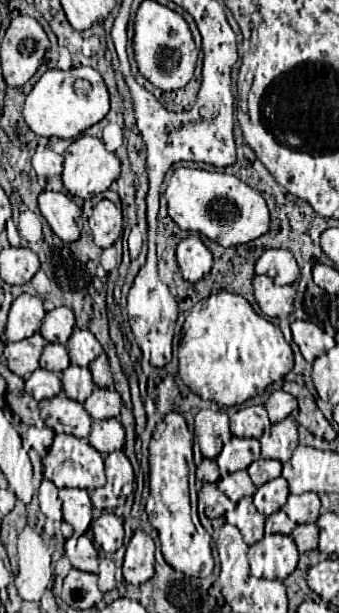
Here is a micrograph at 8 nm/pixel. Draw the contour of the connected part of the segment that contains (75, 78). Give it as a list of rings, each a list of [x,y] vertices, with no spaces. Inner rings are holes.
[[[78,67],[78,69],[50,69],[46,71],[34,89],[26,97],[24,105],[24,121],[36,135],[42,137],[60,137],[60,139],[76,139],[88,127],[96,125],[106,117],[110,111],[108,89],[102,75],[92,67]]]

